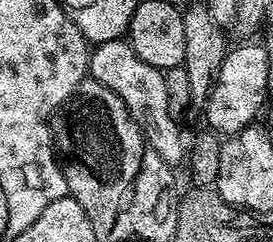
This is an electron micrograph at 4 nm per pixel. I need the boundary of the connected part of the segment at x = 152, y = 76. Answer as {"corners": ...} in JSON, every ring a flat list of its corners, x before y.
{"corners":[[114,38,108,42,100,42,90,51,89,74,92,79,105,88,117,92,121,100,129,108,129,112,139,123,140,130,147,137,147,144,154,148,157,156,165,160,172,168,185,158,185,138,179,131,176,115,169,108,169,95,165,93,165,73,153,68,133,52,130,41]]}

